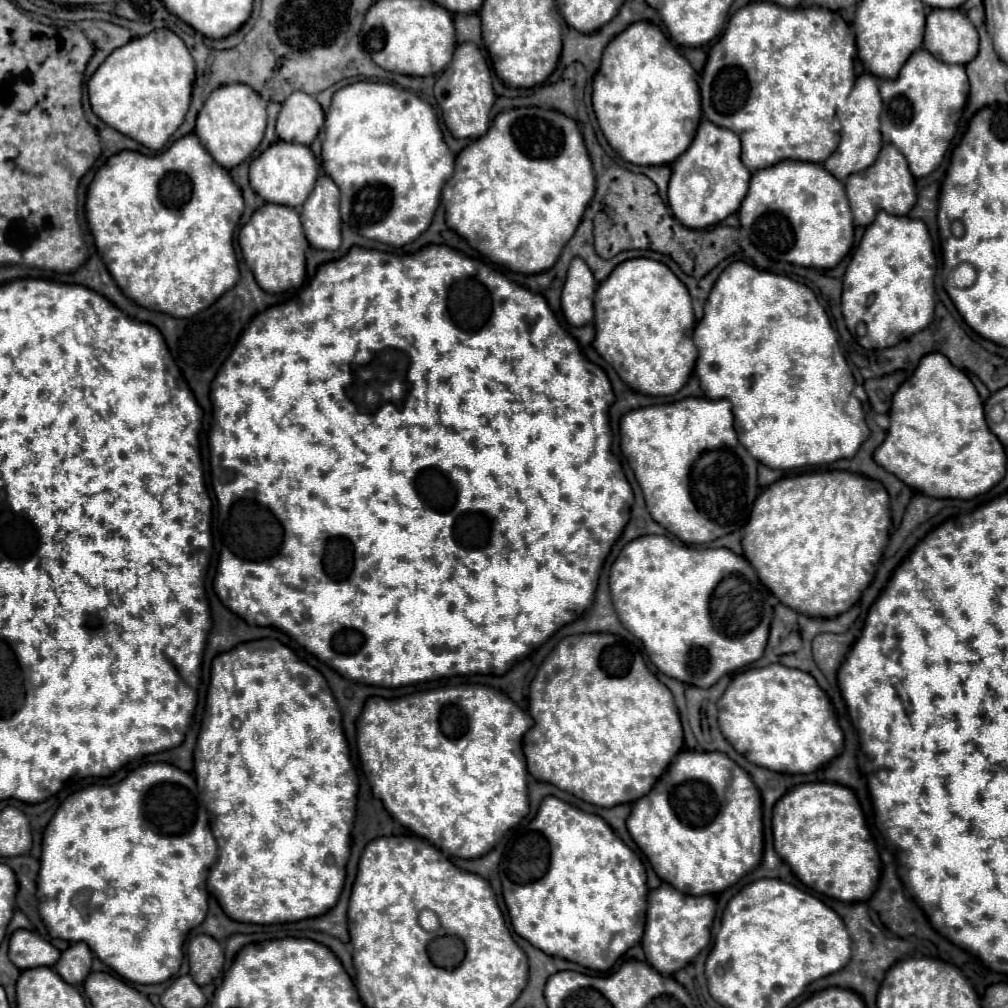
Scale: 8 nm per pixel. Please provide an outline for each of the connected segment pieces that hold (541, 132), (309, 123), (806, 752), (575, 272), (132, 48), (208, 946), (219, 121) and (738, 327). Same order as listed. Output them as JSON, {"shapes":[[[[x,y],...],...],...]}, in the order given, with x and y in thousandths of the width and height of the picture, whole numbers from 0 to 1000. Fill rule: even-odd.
{"shapes":[[[[516,106],[490,116],[486,130],[460,146],[452,156],[448,178],[440,184],[438,202],[442,205],[442,223],[486,259],[512,271],[538,271],[546,267],[558,245],[565,239],[581,203],[589,193],[589,168],[569,118],[536,106]]],[[[292,90],[278,108],[274,120],[274,134],[286,142],[308,144],[321,124],[321,110],[317,102],[300,90]]],[[[774,658],[730,670],[712,695],[712,719],[720,735],[744,757],[772,767],[806,767],[837,743],[827,701],[810,674]]],[[[569,255],[563,267],[563,277],[558,285],[558,309],[565,322],[577,324],[589,316],[587,295],[591,283],[585,265],[575,255]]],[[[155,29],[115,49],[87,80],[91,110],[125,136],[157,150],[181,124],[192,82],[192,61],[183,41],[169,29]]],[[[194,928],[187,936],[187,953],[188,953],[188,969],[196,977],[206,977],[214,969],[218,969],[222,959],[222,945],[214,932],[208,928]]],[[[230,82],[220,84],[212,94],[208,94],[194,118],[194,136],[208,150],[208,154],[224,168],[230,168],[244,160],[252,148],[258,144],[264,130],[264,102],[246,84]]],[[[730,259],[724,265],[716,269],[712,275],[710,283],[704,289],[704,295],[698,303],[698,312],[696,316],[691,320],[688,330],[687,330],[688,342],[692,344],[692,358],[690,358],[690,372],[694,376],[694,384],[702,396],[722,396],[728,404],[728,424],[732,428],[734,439],[744,447],[744,451],[754,457],[760,463],[766,465],[790,465],[790,463],[800,463],[800,461],[819,461],[827,459],[831,455],[843,455],[849,451],[853,441],[861,436],[863,428],[857,416],[857,408],[853,398],[845,392],[847,388],[847,374],[845,368],[831,344],[829,330],[823,322],[823,316],[815,303],[810,299],[810,293],[806,287],[800,283],[780,275],[780,273],[770,273],[762,269],[754,269],[742,261]]]]}

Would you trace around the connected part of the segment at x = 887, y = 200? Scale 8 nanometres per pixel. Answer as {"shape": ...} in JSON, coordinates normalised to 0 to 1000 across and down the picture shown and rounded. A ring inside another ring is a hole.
{"shape":[[[877,144],[869,162],[855,172],[847,172],[839,178],[839,193],[847,213],[847,221],[861,225],[871,209],[883,209],[885,213],[901,213],[909,201],[909,186],[897,154],[887,144]]]}

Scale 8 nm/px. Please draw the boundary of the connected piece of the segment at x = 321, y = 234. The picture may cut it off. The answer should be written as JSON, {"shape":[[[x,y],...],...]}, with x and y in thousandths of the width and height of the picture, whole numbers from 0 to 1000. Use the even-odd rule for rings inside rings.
{"shape":[[[319,174],[298,207],[300,225],[310,245],[323,249],[333,249],[337,245],[339,217],[335,203],[337,189],[333,182],[325,174]]]}

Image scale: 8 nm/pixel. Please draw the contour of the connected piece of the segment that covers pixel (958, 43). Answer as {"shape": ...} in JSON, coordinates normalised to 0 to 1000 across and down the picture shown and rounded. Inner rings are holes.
{"shape":[[[923,11],[917,49],[937,63],[958,64],[970,53],[970,31],[954,11]]]}

